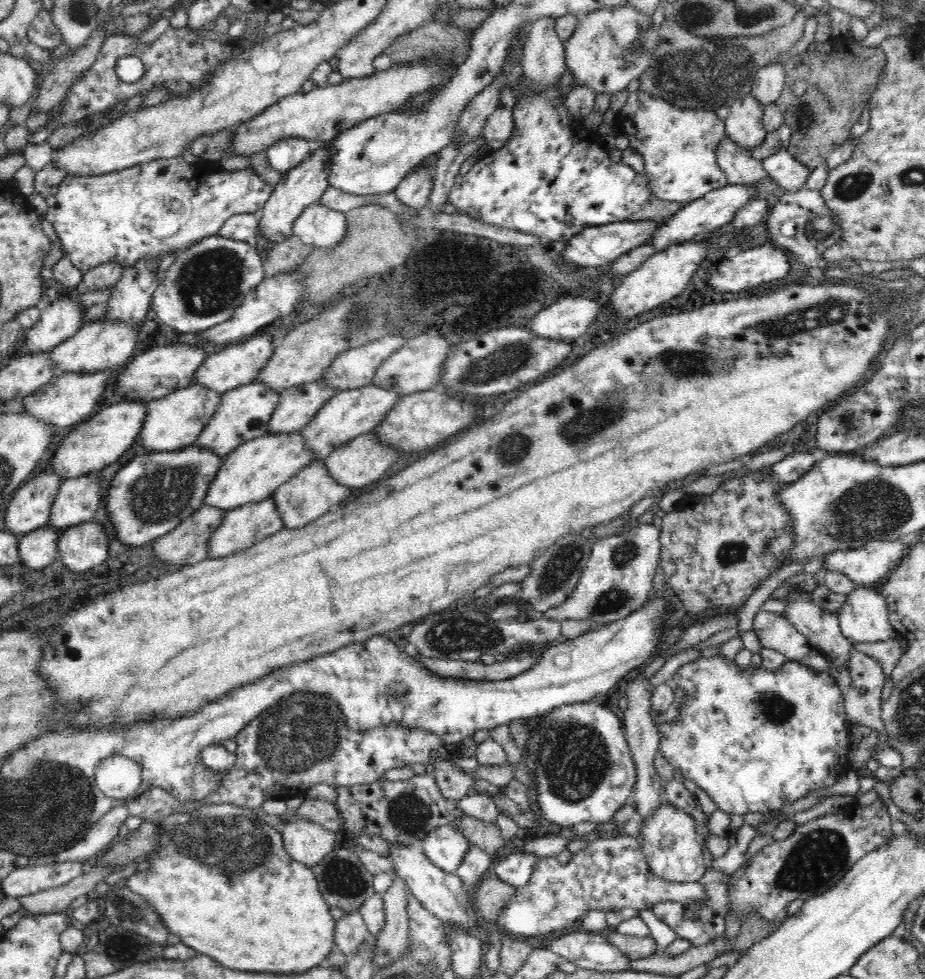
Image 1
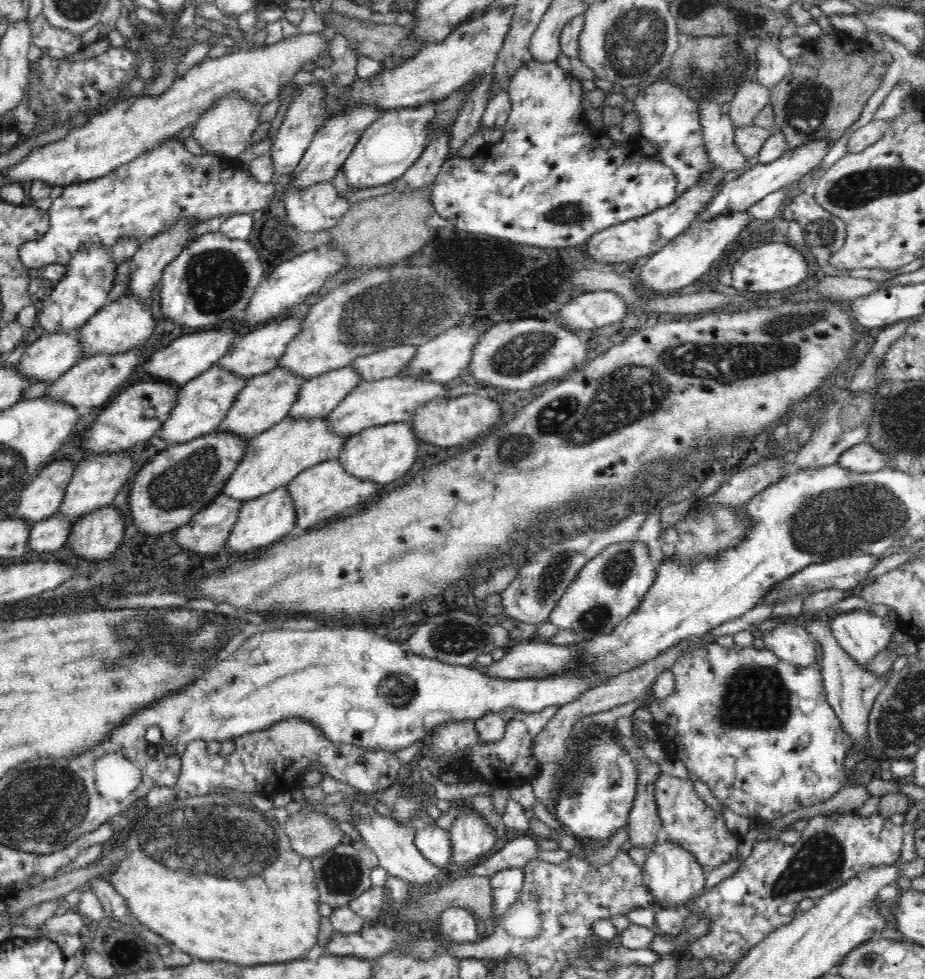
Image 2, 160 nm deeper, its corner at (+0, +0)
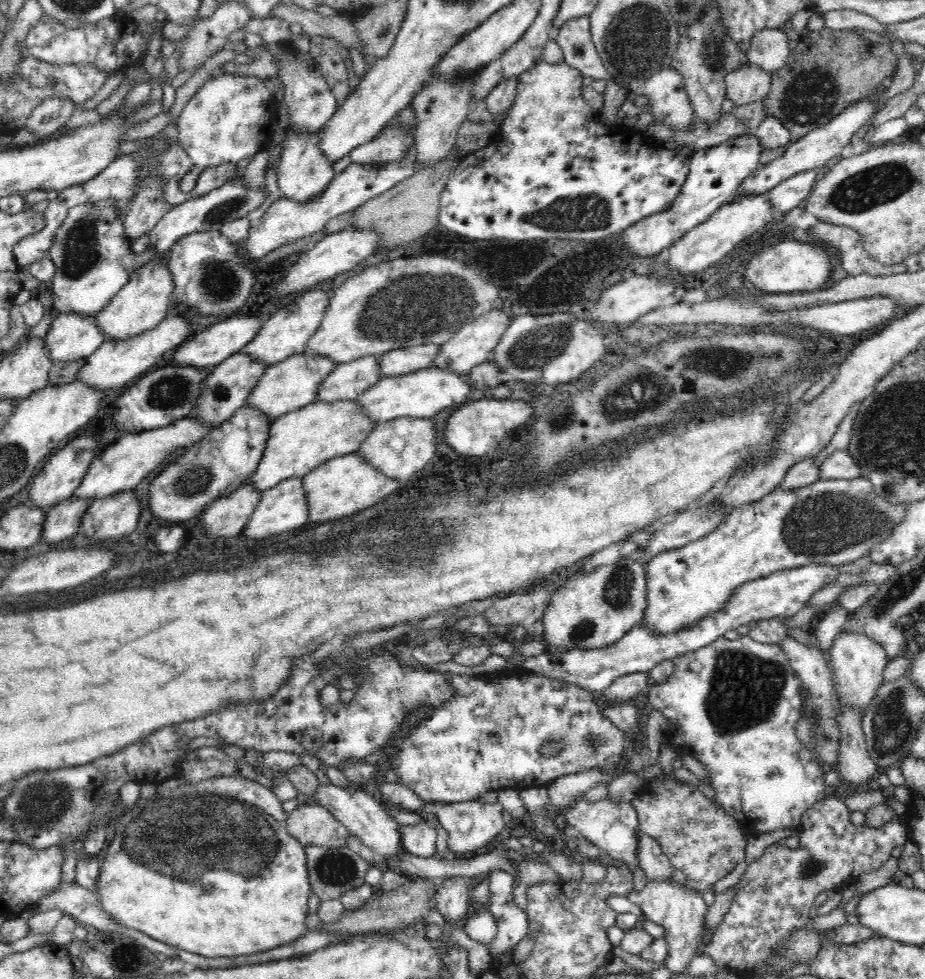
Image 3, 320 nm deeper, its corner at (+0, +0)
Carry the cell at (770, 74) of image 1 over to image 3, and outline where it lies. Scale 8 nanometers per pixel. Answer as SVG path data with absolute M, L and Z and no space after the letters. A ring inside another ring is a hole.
M764 27L753 34L746 59L768 72L777 71L789 60L788 41L786 29Z

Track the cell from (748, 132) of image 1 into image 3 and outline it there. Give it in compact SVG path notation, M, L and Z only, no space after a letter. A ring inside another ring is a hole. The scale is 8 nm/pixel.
M748 62L725 75L725 95L733 105L764 101L771 88L771 72Z

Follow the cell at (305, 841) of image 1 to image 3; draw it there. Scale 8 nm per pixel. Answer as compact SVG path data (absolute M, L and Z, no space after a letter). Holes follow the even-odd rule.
M318 803L299 805L286 818L287 829L290 835L295 836L306 848L320 846L324 848L339 848L346 846L350 831L329 811Z

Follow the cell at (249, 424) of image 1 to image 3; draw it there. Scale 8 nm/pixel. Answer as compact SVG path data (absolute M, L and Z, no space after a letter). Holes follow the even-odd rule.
M314 353L289 356L286 360L267 367L266 373L250 392L246 405L262 411L264 415L268 415L268 419L274 422L287 412L295 411L316 401L320 384L335 370L337 365L332 359Z

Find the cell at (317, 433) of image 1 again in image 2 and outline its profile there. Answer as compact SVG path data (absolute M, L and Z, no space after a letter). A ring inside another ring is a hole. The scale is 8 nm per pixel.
M394 376L375 381L361 380L360 384L356 384L356 388L353 388L348 396L345 396L336 408L326 415L328 427L332 431L336 431L336 435L351 437L360 434L367 428L412 421L412 416L416 414L420 404L426 404L428 400L434 400L441 395L444 396L446 389L444 383L408 376Z

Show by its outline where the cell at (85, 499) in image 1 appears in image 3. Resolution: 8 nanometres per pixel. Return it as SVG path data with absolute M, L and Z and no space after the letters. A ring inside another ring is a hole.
M184 417L165 427L142 431L139 433L123 434L118 440L107 444L103 450L92 460L90 468L80 486L73 493L82 500L103 499L115 495L117 492L136 488L156 466L163 460L172 456L178 448L190 448L198 440L202 440L215 426L200 421L196 417Z

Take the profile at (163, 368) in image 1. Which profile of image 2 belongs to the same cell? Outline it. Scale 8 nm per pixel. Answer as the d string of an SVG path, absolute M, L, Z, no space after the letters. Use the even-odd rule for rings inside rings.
M218 328L218 330L206 330L206 332L198 332L198 334L190 334L190 336L182 336L178 340L174 340L172 344L168 344L154 352L150 356L150 360L144 364L144 370L140 373L143 379L154 378L160 381L168 381L179 387L190 382L193 378L209 370L209 368L228 352L228 348L240 336L236 336L234 328Z

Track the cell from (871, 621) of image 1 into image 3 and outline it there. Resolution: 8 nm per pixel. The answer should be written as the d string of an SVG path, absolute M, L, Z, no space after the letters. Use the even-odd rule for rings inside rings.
M842 631L836 636L830 652L831 671L833 672L833 688L838 694L838 701L844 708L866 712L876 699L876 692L882 686L884 668L889 660L884 648L864 634Z

